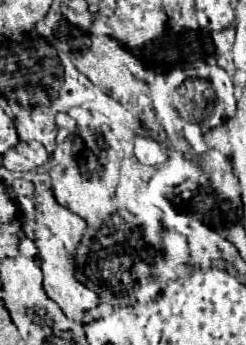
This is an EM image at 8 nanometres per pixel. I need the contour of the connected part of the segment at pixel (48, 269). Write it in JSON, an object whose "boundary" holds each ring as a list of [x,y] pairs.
{"boundary":[[[36,192],[32,196],[34,200],[34,208],[40,212],[38,216],[34,216],[34,224],[36,228],[32,230],[34,236],[30,238],[34,248],[36,248],[36,258],[40,262],[40,270],[42,270],[42,276],[44,276],[44,294],[58,306],[58,310],[70,318],[70,320],[78,320],[80,314],[86,310],[86,308],[92,308],[96,306],[96,292],[80,286],[76,280],[74,280],[74,270],[72,270],[72,264],[70,264],[70,258],[72,258],[72,252],[78,244],[78,240],[82,238],[82,232],[86,230],[86,224],[82,218],[74,216],[72,212],[68,212],[66,208],[62,208],[60,204],[56,204],[50,196],[50,192]]]}

